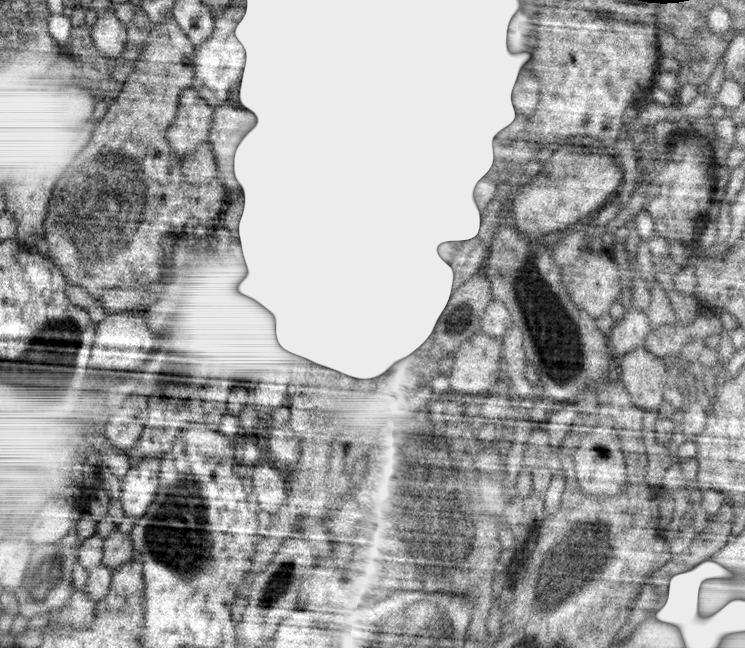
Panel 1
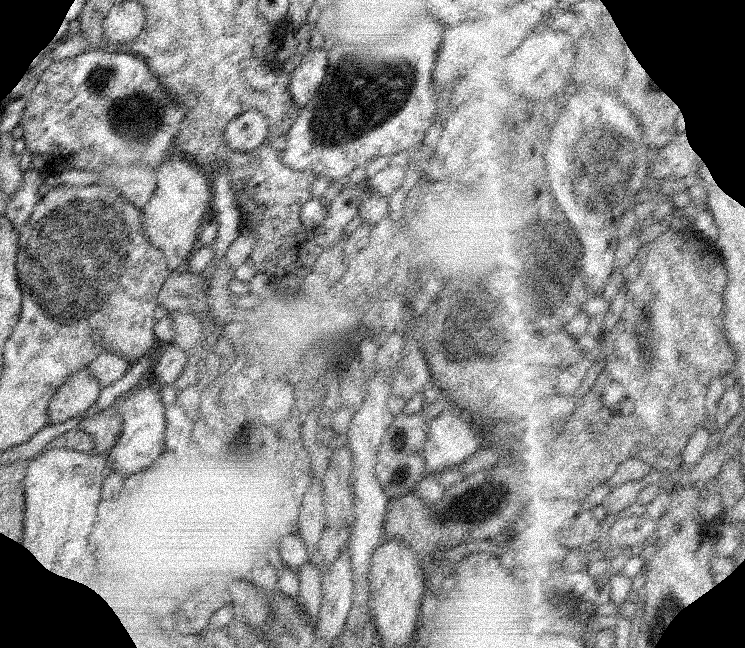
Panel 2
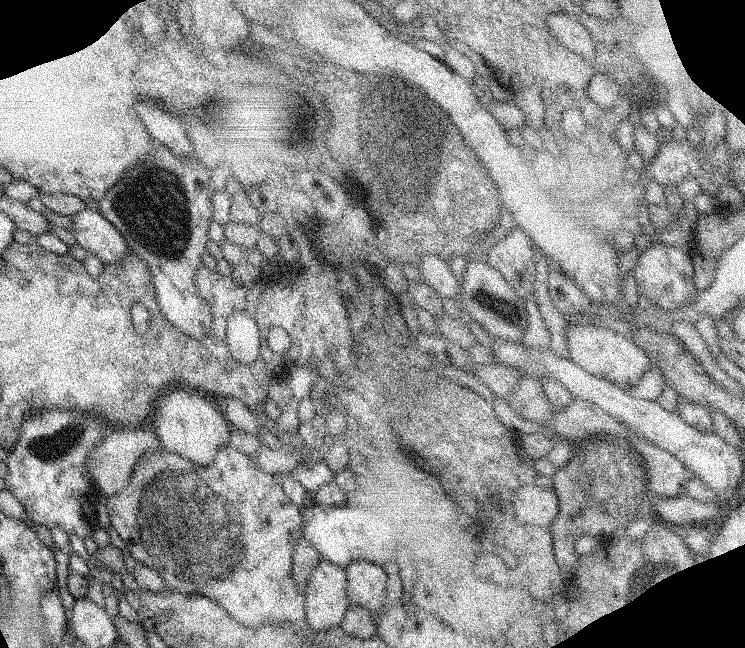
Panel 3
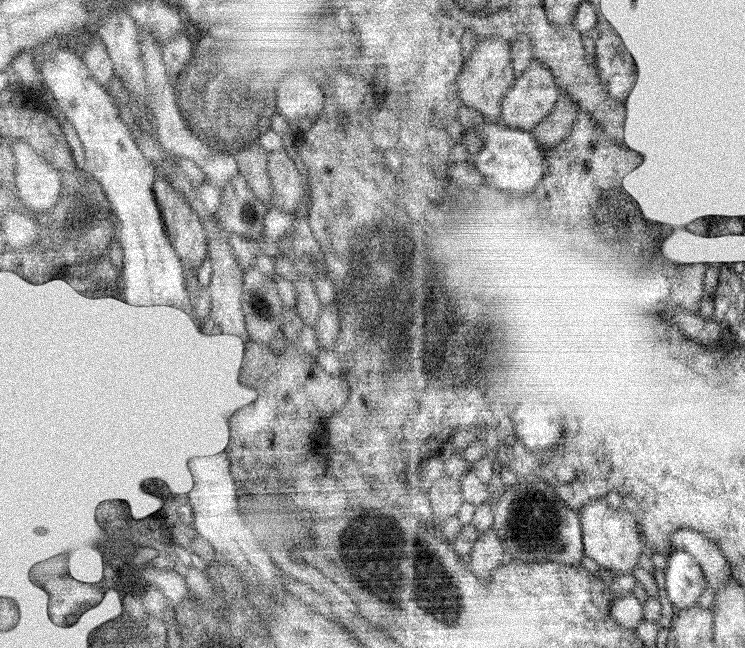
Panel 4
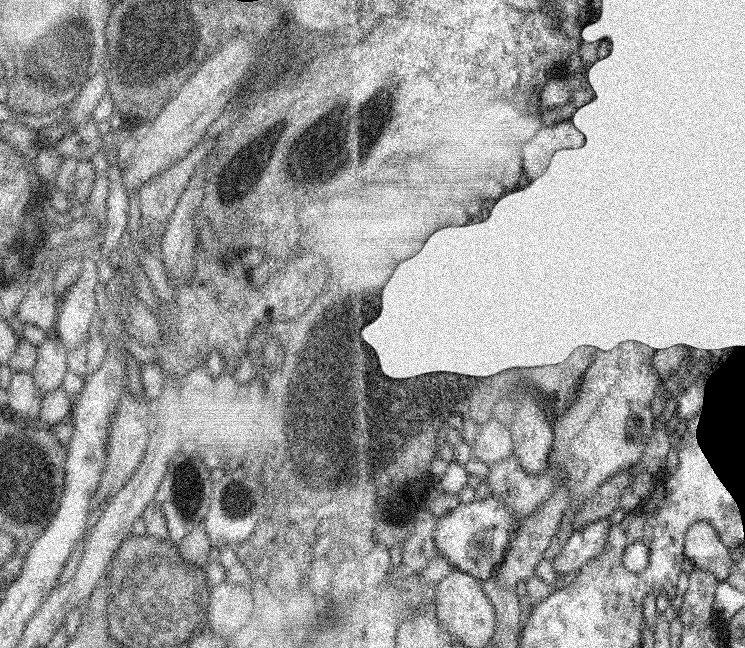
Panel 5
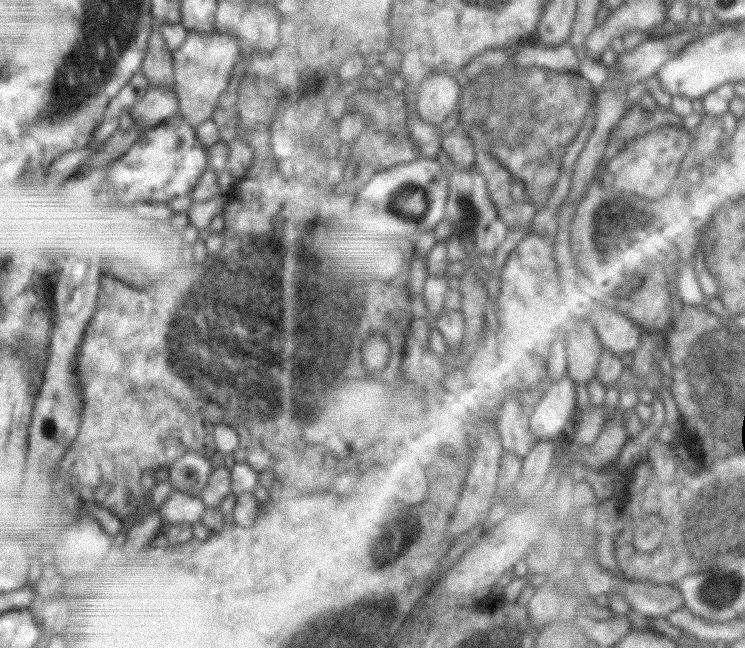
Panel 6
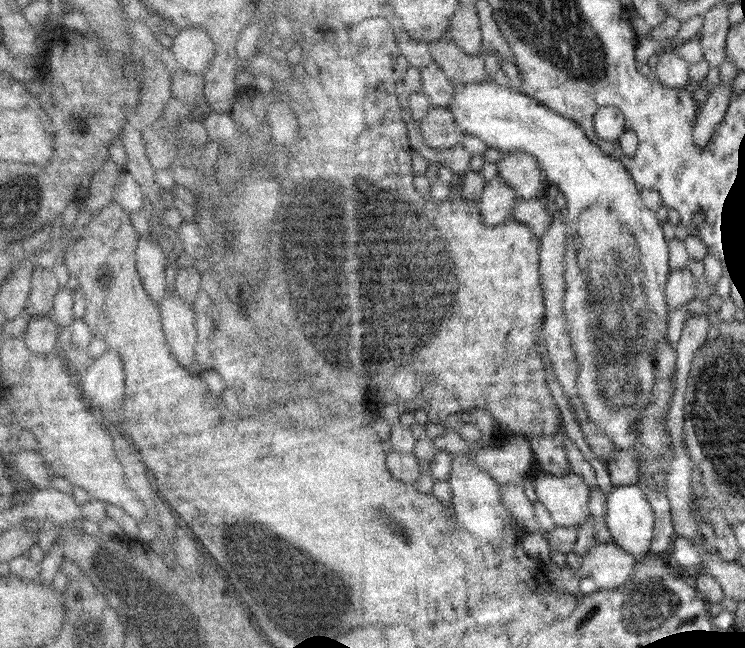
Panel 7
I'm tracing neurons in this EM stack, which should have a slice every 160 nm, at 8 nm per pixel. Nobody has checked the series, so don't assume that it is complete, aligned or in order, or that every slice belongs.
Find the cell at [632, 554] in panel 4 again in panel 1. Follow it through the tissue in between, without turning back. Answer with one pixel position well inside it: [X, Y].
[138, 486]

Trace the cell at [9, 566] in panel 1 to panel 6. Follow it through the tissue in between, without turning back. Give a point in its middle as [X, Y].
[10, 566]

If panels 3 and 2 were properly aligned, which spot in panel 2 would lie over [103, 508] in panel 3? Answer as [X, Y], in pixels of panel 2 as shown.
[65, 169]

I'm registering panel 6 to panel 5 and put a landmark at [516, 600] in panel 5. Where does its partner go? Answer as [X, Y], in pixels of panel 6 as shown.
[143, 93]

